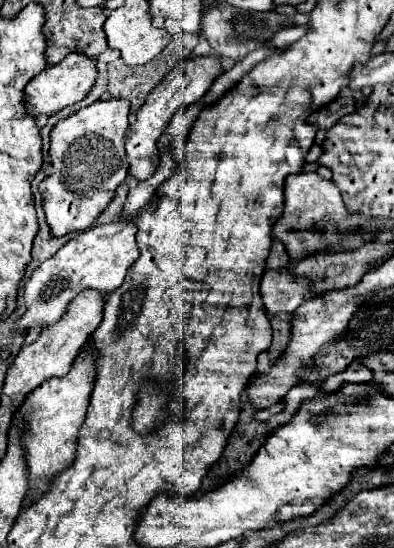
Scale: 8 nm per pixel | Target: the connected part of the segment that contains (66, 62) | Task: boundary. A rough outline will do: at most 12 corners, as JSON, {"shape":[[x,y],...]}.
{"shape":[[68,54],[24,88],[30,116],[52,116],[80,102],[96,64]]}

